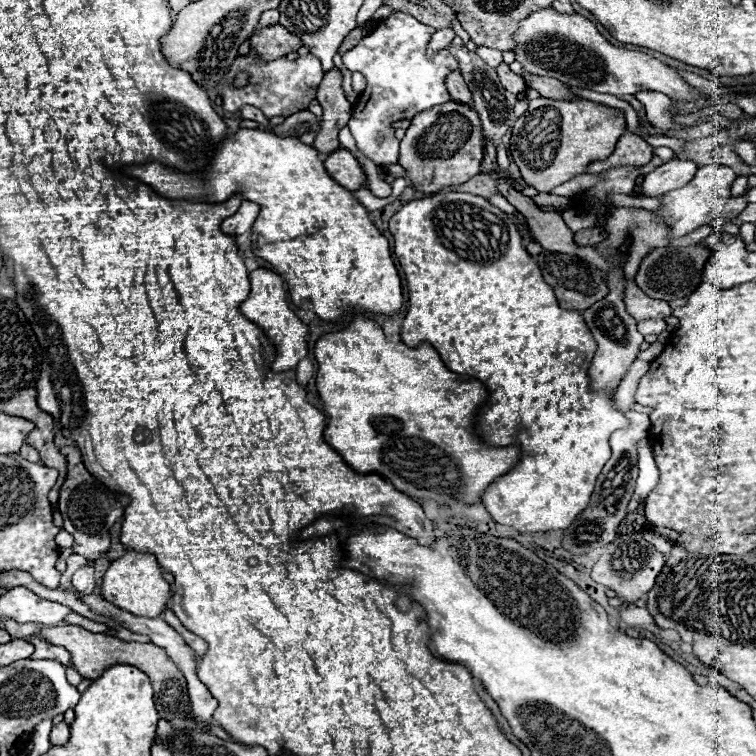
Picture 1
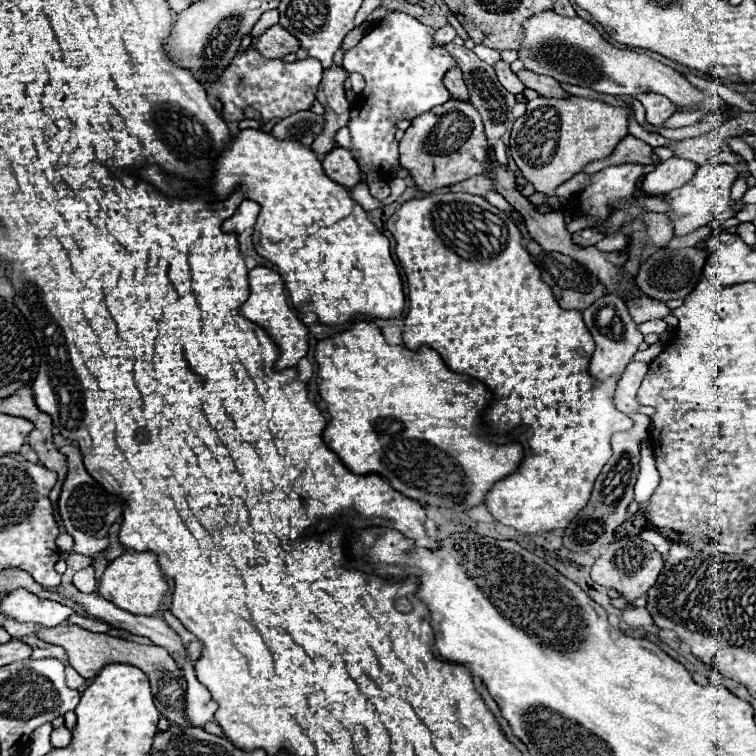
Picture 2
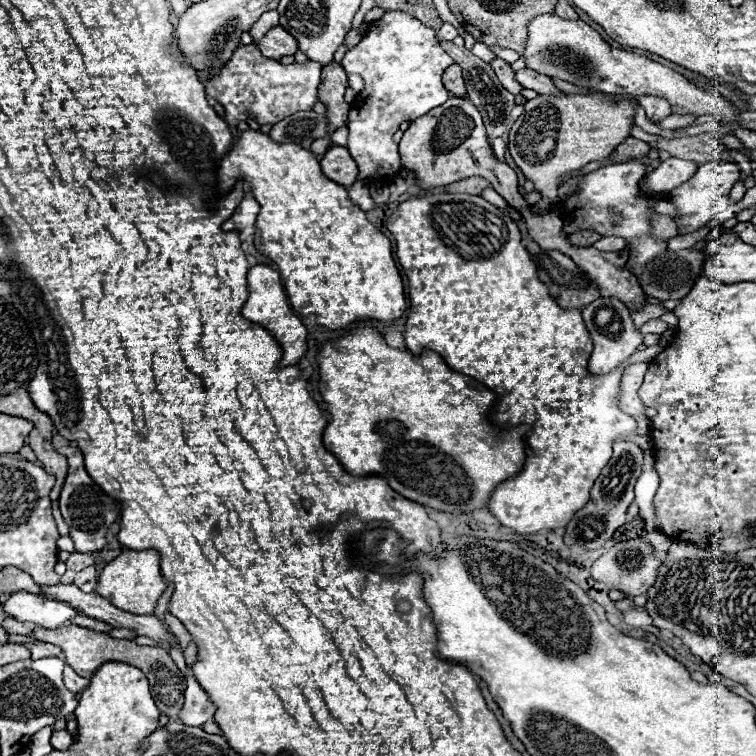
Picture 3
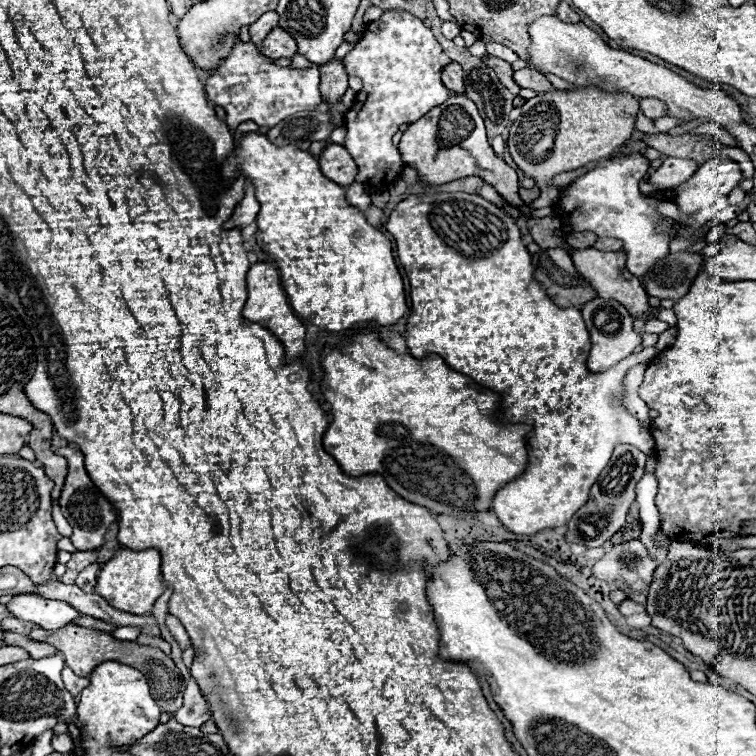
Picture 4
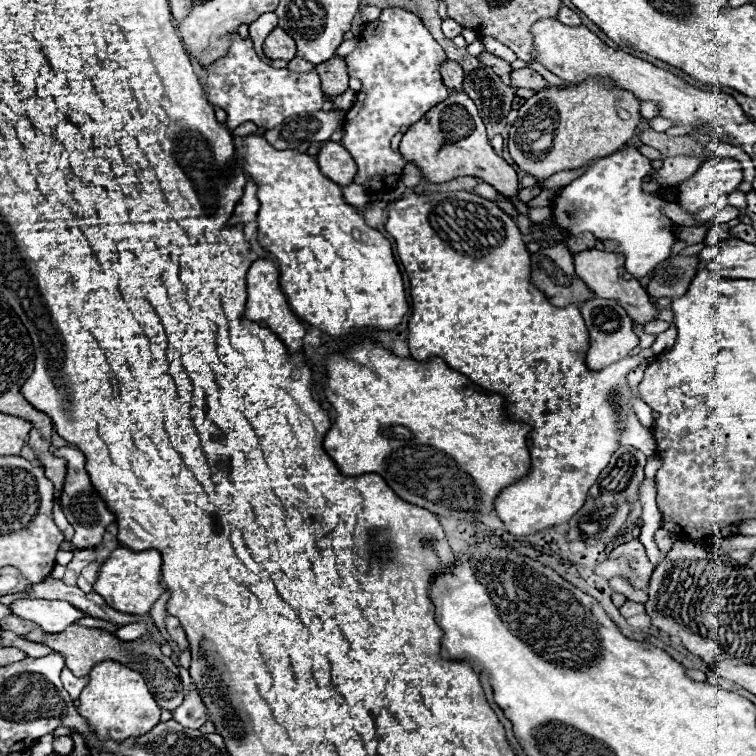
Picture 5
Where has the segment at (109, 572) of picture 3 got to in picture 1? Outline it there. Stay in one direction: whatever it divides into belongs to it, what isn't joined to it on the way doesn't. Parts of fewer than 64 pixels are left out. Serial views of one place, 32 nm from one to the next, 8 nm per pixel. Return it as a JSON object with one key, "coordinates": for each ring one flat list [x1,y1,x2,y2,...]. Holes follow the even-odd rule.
{"coordinates":[[128,550,122,558,114,560,110,568,106,570,104,582,102,582,102,596,114,606,128,610,130,614,144,614,146,618,160,618,170,598,170,584,162,578,156,556]]}

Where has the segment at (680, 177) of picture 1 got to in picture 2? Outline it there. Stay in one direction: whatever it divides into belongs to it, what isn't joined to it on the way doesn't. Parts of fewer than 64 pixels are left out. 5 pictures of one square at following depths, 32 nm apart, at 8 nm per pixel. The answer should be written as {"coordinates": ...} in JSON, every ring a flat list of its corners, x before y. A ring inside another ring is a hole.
{"coordinates":[[674,156,670,160,658,164,654,172,644,176,642,192,646,196,668,194,670,190,676,190,676,186,684,186,684,182,688,182,688,178,692,178,692,174,696,174,696,164]]}

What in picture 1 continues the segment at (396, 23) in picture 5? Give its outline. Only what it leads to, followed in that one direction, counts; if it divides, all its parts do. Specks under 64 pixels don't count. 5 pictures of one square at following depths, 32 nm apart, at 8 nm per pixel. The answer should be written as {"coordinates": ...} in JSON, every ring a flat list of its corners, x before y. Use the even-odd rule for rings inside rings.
{"coordinates":[[394,12,392,16,380,20,374,32,364,36,342,56,348,70,362,72,368,80,366,90,354,104,348,128,360,152,380,166,398,162,398,140,394,138,392,122,412,120,418,112,450,100,444,80,460,66,448,50,440,50,434,60,426,58,426,46,434,32,434,28,418,22,414,16]]}

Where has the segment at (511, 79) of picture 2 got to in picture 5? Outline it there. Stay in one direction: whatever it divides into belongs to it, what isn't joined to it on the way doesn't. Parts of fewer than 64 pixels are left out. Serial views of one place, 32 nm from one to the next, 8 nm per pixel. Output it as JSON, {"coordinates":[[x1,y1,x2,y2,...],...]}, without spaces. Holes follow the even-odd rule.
{"coordinates":[[488,52,480,54,480,56,478,56,478,60,480,60,480,62,484,62,486,66,490,66,490,68,500,76,500,80,502,80,504,84,508,84,508,86,510,86,510,74,512,74,512,68,510,68,510,64,508,64,506,60,496,58,496,56,488,54]]}

